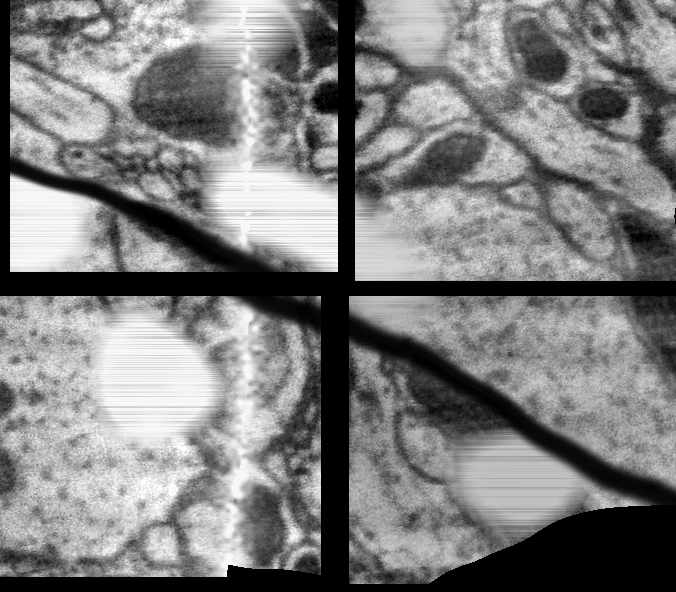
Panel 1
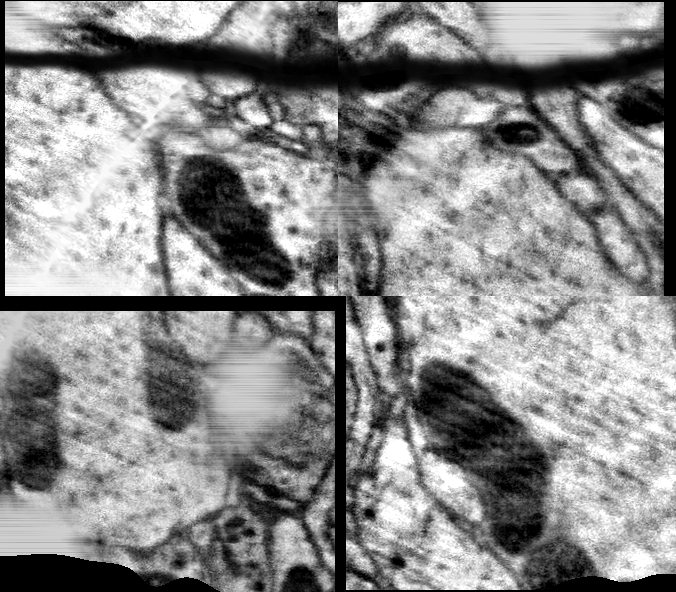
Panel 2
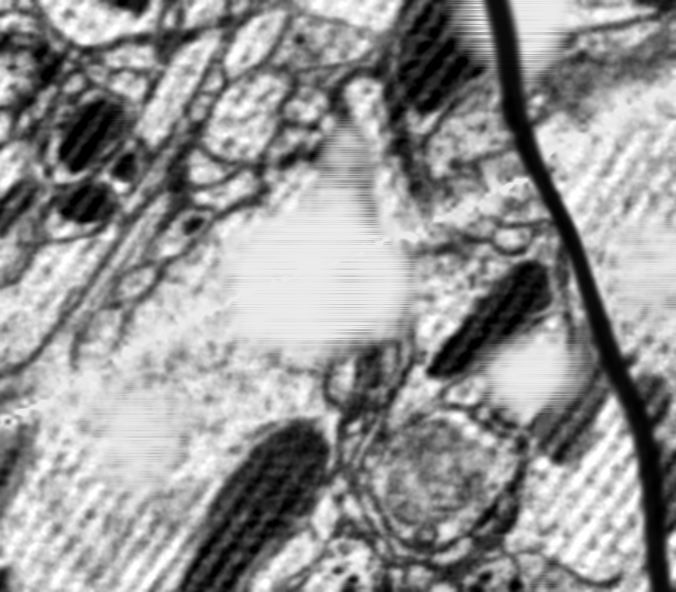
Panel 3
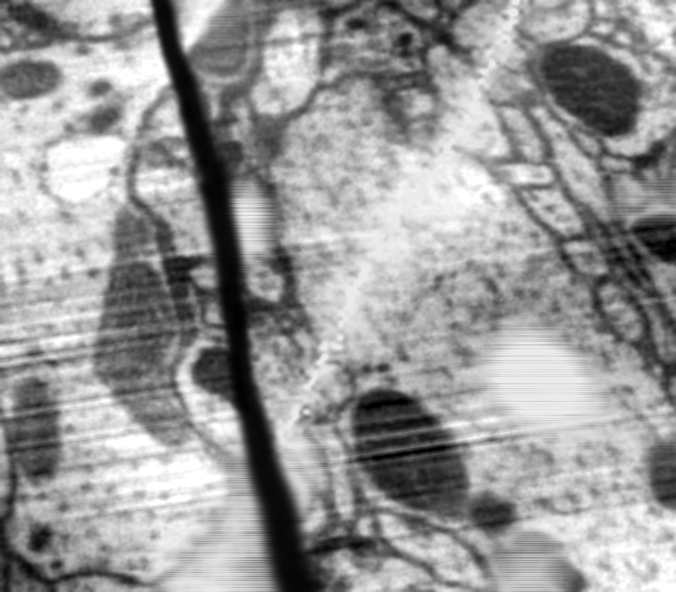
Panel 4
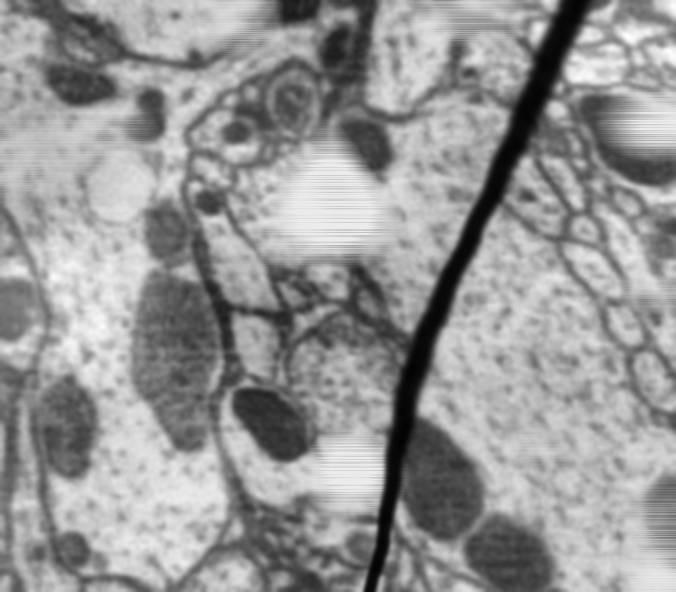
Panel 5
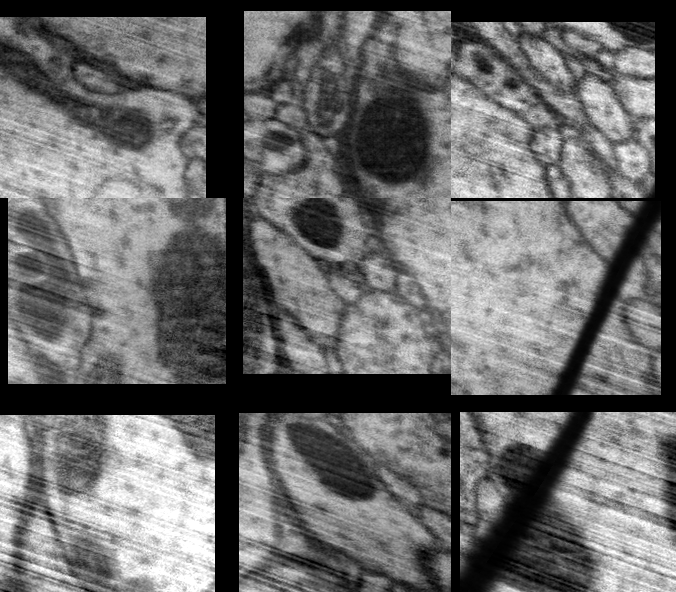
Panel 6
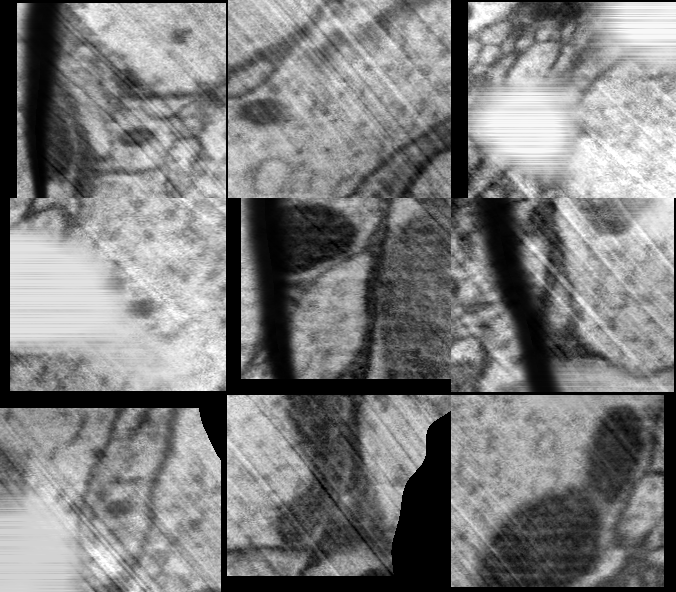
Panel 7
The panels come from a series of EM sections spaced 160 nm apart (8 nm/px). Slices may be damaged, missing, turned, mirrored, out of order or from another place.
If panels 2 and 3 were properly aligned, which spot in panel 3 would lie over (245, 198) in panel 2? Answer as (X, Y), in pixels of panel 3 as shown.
(490, 283)

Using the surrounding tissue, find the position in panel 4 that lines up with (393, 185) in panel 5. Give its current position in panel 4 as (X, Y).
(283, 165)

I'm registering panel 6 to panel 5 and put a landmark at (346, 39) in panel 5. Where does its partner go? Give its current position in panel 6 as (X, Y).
(379, 45)

